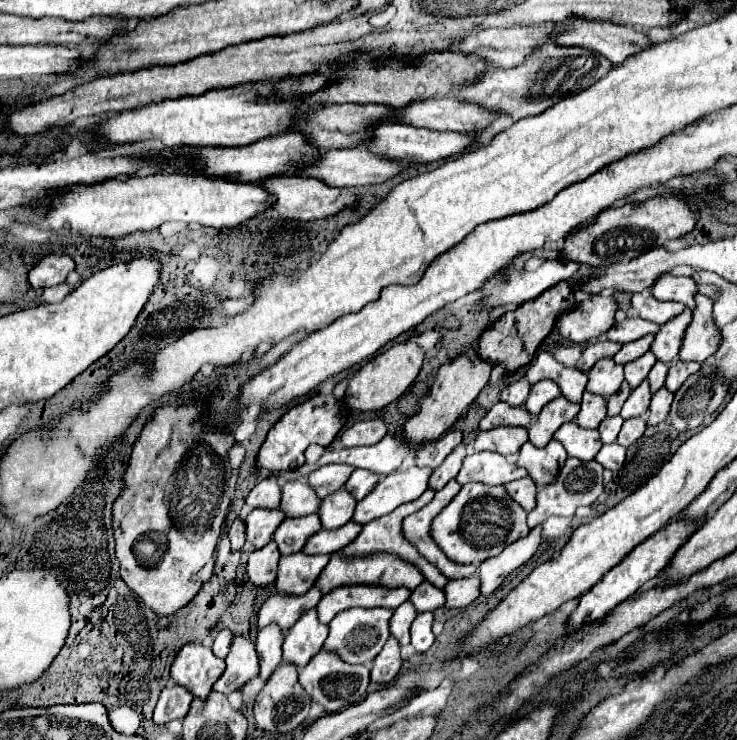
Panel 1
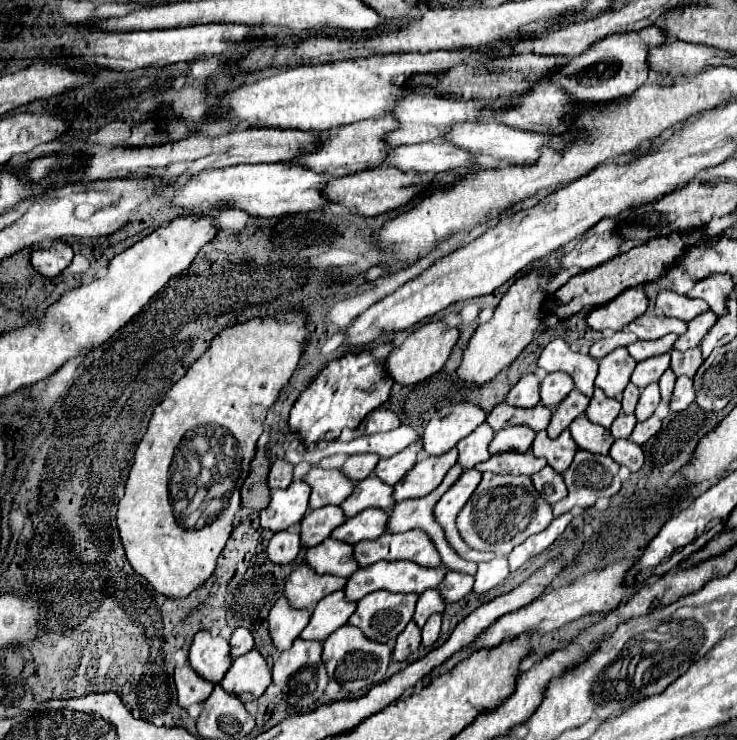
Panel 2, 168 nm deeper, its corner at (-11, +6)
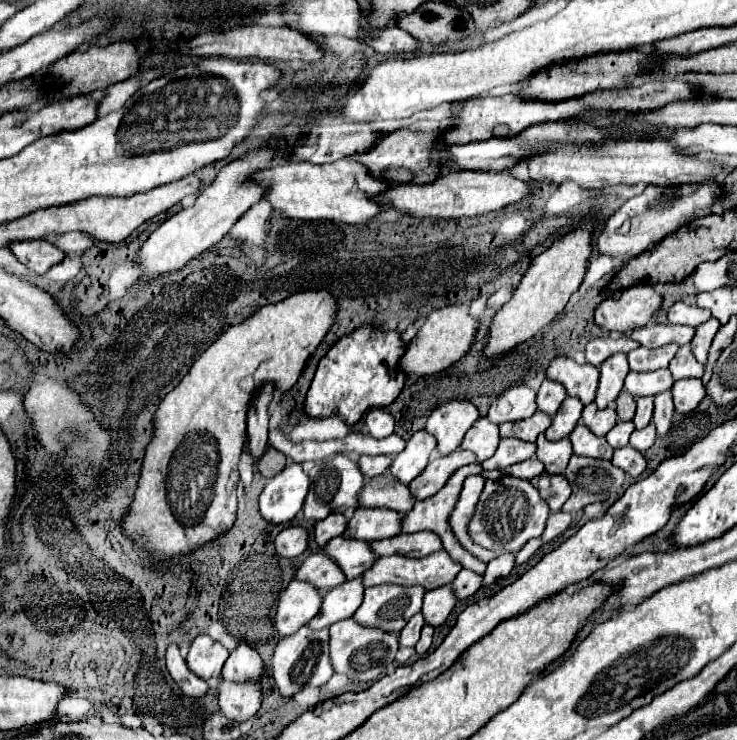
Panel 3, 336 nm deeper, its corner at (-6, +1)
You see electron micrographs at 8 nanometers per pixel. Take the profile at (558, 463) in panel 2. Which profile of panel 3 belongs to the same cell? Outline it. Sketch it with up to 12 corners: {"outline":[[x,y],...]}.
{"outline":[[538,435],[536,457],[548,473],[564,473],[572,455],[568,439]]}

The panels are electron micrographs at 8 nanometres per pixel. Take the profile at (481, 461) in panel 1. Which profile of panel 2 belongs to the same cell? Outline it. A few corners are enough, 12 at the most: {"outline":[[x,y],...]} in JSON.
{"outline":[[531,452],[495,454],[479,472],[535,474],[545,466],[545,458]]}

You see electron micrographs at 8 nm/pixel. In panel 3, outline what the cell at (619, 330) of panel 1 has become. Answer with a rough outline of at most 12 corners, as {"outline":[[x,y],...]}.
{"outline":[[650,325],[630,337],[648,349],[668,343],[686,345],[694,337],[688,325]]}

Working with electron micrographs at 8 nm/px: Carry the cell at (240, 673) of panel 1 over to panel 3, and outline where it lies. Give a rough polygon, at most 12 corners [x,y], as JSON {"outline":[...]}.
{"outline":[[220,683],[220,709],[236,723],[262,703],[256,683]]}

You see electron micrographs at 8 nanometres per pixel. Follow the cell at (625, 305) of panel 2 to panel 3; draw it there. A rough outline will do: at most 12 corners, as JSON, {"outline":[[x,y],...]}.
{"outline":[[634,285],[596,307],[608,331],[644,327],[660,309],[654,285]]}

